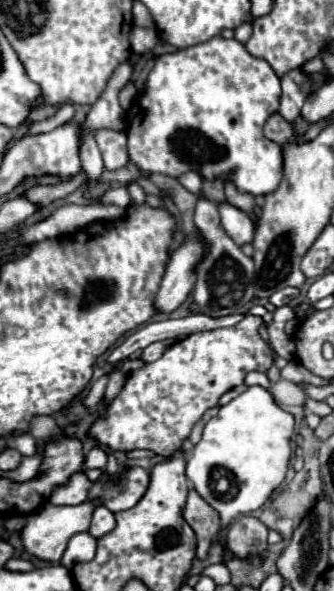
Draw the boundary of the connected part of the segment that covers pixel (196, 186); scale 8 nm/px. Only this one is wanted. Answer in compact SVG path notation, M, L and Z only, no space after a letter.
M194 171L184 173L184 175L178 177L178 181L180 181L190 193L196 193L196 195L202 193L202 177L200 177L198 173L194 173Z

